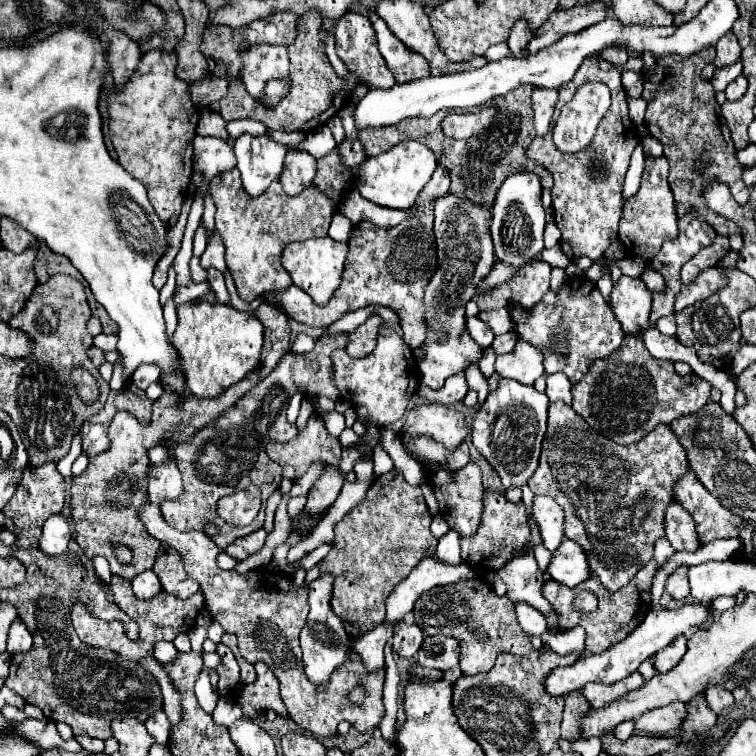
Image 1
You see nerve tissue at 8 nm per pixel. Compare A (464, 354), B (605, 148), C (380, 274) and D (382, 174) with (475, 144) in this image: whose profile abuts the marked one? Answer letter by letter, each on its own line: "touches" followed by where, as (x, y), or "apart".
A: touches (469, 201)
B: touches (538, 164)
C: touches (448, 174)
D: touches (425, 145)

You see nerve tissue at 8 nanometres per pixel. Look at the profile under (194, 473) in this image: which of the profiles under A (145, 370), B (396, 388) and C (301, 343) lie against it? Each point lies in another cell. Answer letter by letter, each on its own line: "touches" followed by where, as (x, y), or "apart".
A: apart
B: touches (331, 370)
C: touches (307, 352)

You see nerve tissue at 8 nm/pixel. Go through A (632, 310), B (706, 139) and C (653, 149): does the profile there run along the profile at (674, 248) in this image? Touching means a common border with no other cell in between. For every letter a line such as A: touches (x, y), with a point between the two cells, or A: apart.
A: touches (650, 309)
B: touches (697, 215)
C: apart

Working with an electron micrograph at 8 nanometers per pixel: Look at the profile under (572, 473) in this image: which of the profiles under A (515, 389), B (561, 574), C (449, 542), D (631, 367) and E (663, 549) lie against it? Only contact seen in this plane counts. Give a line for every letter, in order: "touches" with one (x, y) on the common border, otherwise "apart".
A: touches (541, 444)
B: touches (582, 552)
C: apart
D: touches (608, 437)
E: touches (654, 543)

